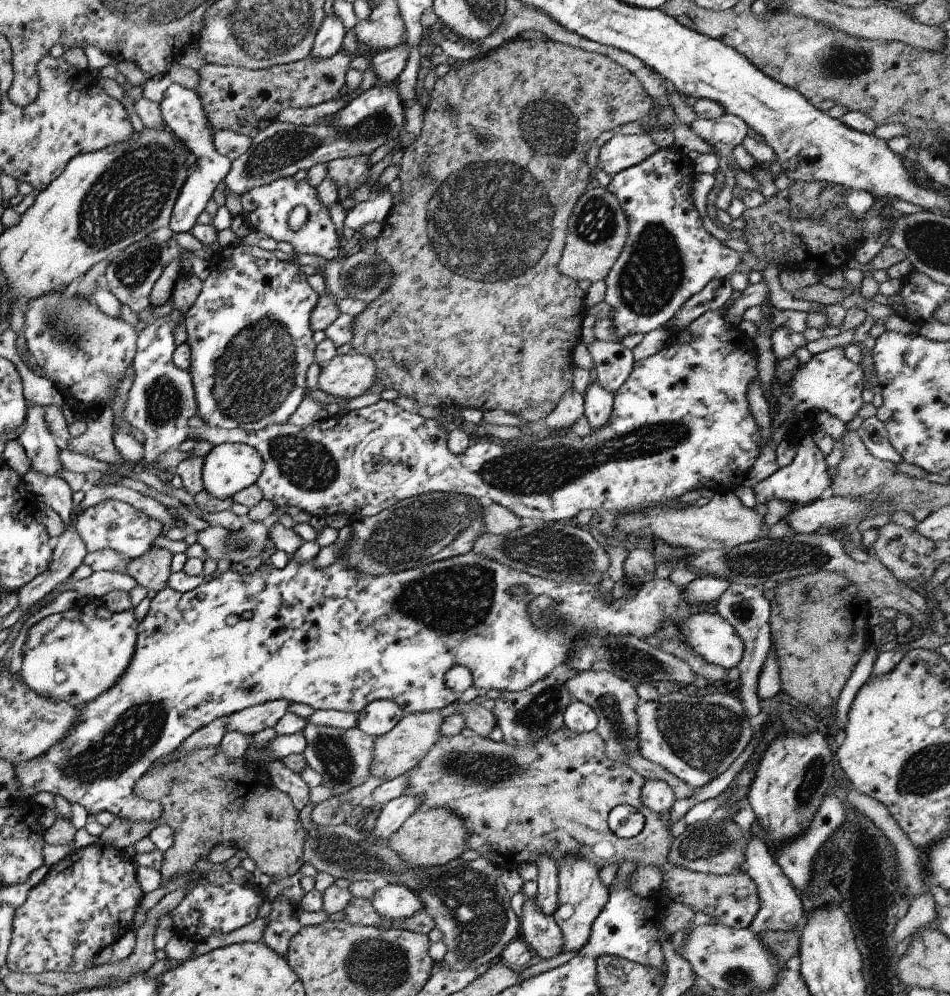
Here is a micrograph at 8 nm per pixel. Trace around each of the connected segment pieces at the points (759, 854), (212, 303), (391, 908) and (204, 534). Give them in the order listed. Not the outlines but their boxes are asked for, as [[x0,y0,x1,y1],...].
[[744,837,804,935],[182,245,319,431],[370,884,423,921],[196,521,267,562]]

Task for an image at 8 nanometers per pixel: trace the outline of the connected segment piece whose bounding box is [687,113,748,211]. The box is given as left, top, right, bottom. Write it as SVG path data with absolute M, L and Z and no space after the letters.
M723 113L714 119L695 118L687 126L714 150L718 171L725 181L715 196L714 205L725 211L730 204L732 188L735 187L733 171L727 166L728 158L732 156L732 150L748 135L748 126L741 118L729 113Z

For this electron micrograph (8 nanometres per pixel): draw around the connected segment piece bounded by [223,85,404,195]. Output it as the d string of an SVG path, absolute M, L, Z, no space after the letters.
M374 85L356 98L350 99L328 121L296 126L275 120L263 127L263 130L250 139L247 150L230 161L223 182L229 188L227 193L231 191L240 195L272 180L291 177L297 170L307 171L315 164L345 157L367 157L377 146L398 139L403 127L403 110L397 92L385 86Z

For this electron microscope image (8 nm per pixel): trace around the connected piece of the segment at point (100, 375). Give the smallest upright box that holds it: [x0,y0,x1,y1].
[23,293,136,413]

